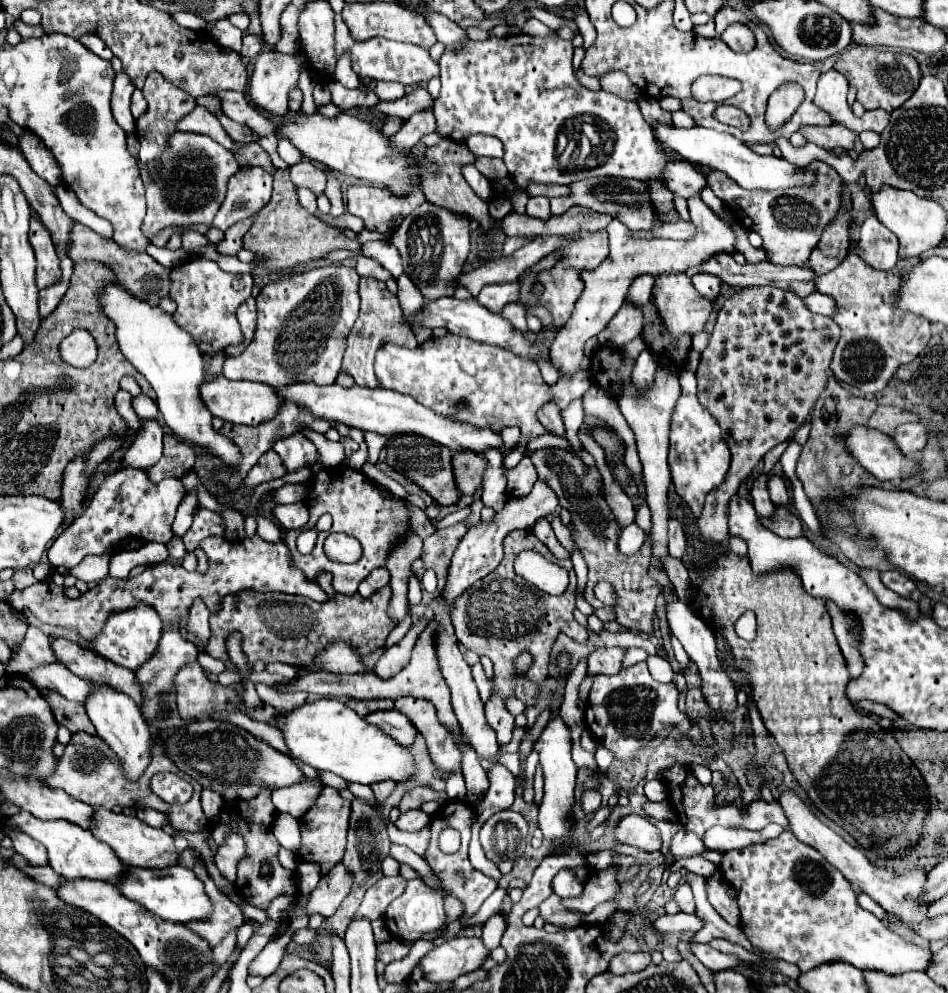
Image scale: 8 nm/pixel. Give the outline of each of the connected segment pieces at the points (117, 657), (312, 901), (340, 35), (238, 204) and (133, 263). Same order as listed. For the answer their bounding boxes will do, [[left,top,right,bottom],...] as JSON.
[[88,603,162,671],[306,863,352,917],[336,15,440,85],[214,167,272,231],[66,223,170,297]]

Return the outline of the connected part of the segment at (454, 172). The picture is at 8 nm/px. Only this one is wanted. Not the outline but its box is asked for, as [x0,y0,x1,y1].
[420,138,496,231]

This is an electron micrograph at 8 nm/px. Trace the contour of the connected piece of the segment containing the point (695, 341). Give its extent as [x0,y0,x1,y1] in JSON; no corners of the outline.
[692,303,718,354]

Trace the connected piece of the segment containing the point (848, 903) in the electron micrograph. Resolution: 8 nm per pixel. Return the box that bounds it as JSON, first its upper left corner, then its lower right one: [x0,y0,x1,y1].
[720,831,932,975]

